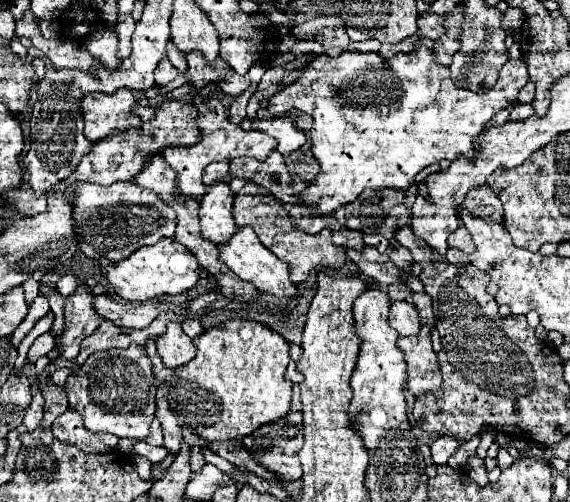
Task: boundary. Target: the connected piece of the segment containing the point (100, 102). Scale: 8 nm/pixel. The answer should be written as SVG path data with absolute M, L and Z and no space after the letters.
M118 89L116 93L96 93L96 95L86 95L82 99L82 113L84 113L84 135L88 141L100 141L104 137L108 137L114 131L126 131L128 127L138 127L142 123L142 119L132 113L132 107L138 103L138 99L134 97L132 89Z

